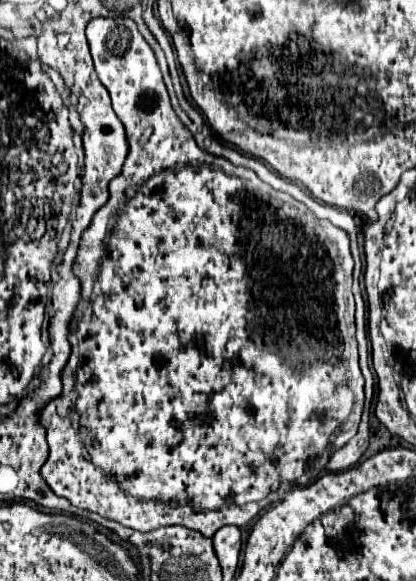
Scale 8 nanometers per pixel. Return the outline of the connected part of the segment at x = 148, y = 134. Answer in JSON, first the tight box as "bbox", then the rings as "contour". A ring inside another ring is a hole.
{"bbox":[38,17,365,537],"contour":[[[98,17],[98,19],[92,19],[92,21],[88,23],[88,27],[86,27],[86,37],[88,37],[88,43],[90,43],[90,53],[92,53],[92,59],[94,59],[96,73],[98,73],[102,85],[104,85],[104,87],[108,89],[108,93],[110,93],[112,107],[114,107],[118,119],[122,121],[122,125],[124,125],[124,129],[126,129],[126,139],[128,139],[128,147],[130,147],[130,149],[128,149],[128,157],[126,157],[126,161],[124,161],[124,171],[122,171],[118,177],[114,177],[114,179],[110,181],[110,185],[108,185],[108,191],[110,191],[110,199],[108,199],[108,203],[106,203],[104,207],[100,207],[100,209],[94,213],[94,217],[92,217],[88,229],[82,233],[82,239],[80,239],[80,249],[78,249],[78,257],[76,257],[76,263],[74,263],[74,275],[80,279],[82,301],[79,303],[72,319],[79,321],[71,321],[70,324],[71,331],[76,332],[76,342],[70,342],[71,354],[66,367],[64,367],[61,374],[63,384],[62,395],[60,395],[56,401],[50,401],[50,403],[38,413],[38,421],[40,421],[40,425],[46,429],[46,439],[48,439],[48,447],[50,447],[48,461],[42,465],[40,475],[42,475],[42,479],[46,481],[46,485],[48,485],[58,497],[66,497],[74,507],[80,507],[80,509],[88,509],[88,511],[100,513],[102,517],[112,519],[112,521],[118,521],[118,523],[122,523],[122,525],[126,525],[126,527],[130,527],[130,529],[136,529],[136,531],[152,531],[152,529],[158,529],[158,527],[168,527],[168,525],[182,525],[182,527],[188,527],[188,529],[194,529],[194,531],[202,533],[204,537],[212,537],[212,535],[214,535],[220,527],[224,527],[224,525],[238,525],[238,527],[246,525],[246,523],[248,523],[252,517],[256,517],[258,511],[260,511],[260,505],[246,505],[246,503],[250,503],[250,501],[262,501],[262,499],[266,499],[266,495],[268,495],[270,491],[276,491],[282,483],[294,483],[294,481],[298,481],[298,479],[306,473],[308,465],[314,463],[314,469],[316,469],[316,471],[324,471],[324,465],[326,465],[326,461],[330,459],[330,453],[336,451],[336,449],[340,449],[340,447],[344,447],[344,445],[356,435],[356,431],[358,431],[358,425],[363,412],[365,394],[364,377],[359,366],[358,343],[356,343],[356,339],[354,339],[356,329],[355,300],[354,295],[352,295],[352,269],[354,269],[354,261],[352,261],[352,253],[350,253],[350,237],[348,237],[348,233],[346,233],[344,229],[332,225],[328,219],[318,219],[316,215],[312,215],[312,213],[306,209],[306,205],[302,205],[300,201],[296,201],[296,199],[290,197],[288,193],[276,191],[276,189],[272,189],[270,185],[266,185],[264,181],[260,181],[258,175],[256,175],[254,171],[250,171],[250,169],[246,169],[246,167],[236,167],[236,165],[232,165],[228,159],[224,159],[224,157],[216,157],[216,155],[212,155],[212,153],[208,153],[208,151],[204,151],[204,149],[198,147],[196,141],[194,141],[194,137],[192,137],[192,133],[188,131],[188,127],[178,119],[176,111],[172,109],[172,105],[170,105],[170,97],[168,97],[166,85],[164,85],[164,81],[162,81],[162,73],[160,73],[158,61],[156,61],[156,55],[154,55],[152,47],[146,43],[146,39],[140,35],[140,31],[138,31],[138,27],[136,27],[136,23],[134,23],[132,19],[128,19],[128,17],[116,17],[116,19],[104,19],[104,17]],[[130,185],[140,185],[140,187],[138,187],[136,193],[126,201],[126,189],[128,189]],[[122,201],[126,201],[126,203],[124,203],[124,211],[122,211],[122,215],[118,217],[118,209],[122,207]],[[112,217],[118,217],[118,221],[116,221],[116,225],[114,225],[112,231],[110,231],[110,219],[112,219]],[[72,390],[78,394],[75,406],[74,401],[68,399],[68,393]]]}

